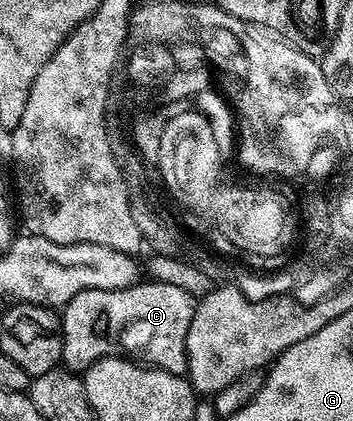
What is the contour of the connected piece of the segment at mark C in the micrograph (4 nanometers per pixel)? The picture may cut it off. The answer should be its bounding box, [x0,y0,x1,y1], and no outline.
[61,281,196,375]

